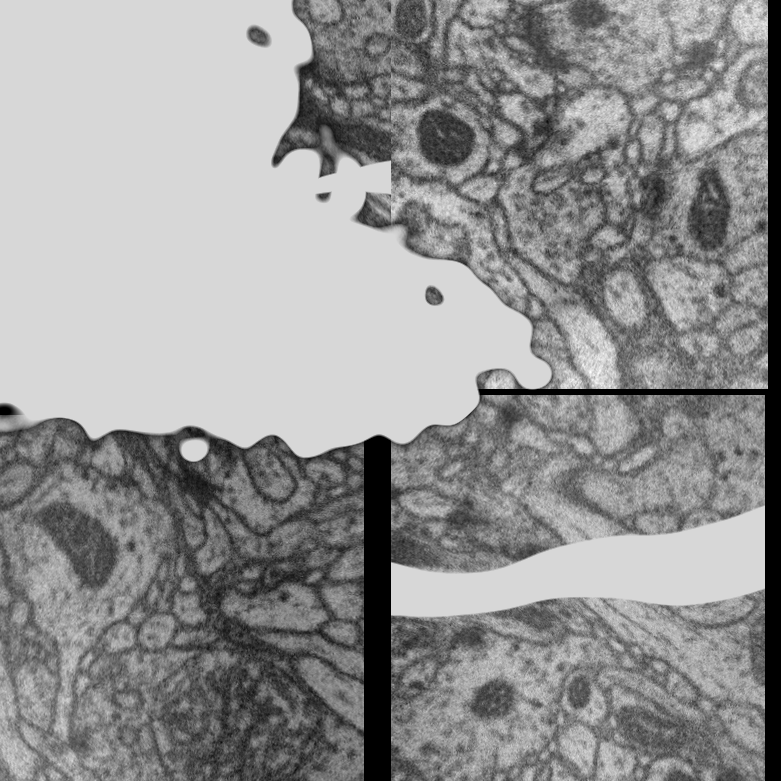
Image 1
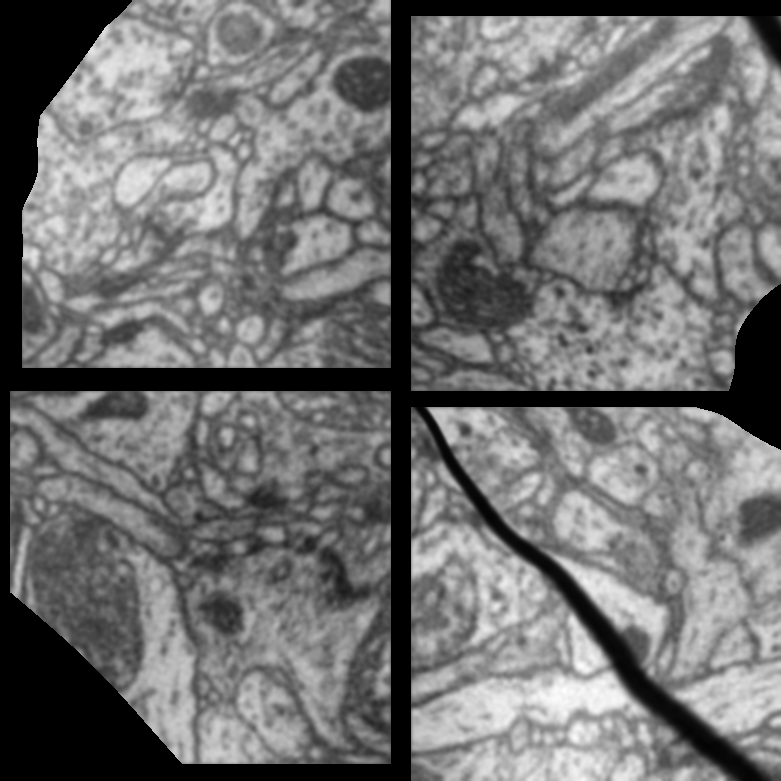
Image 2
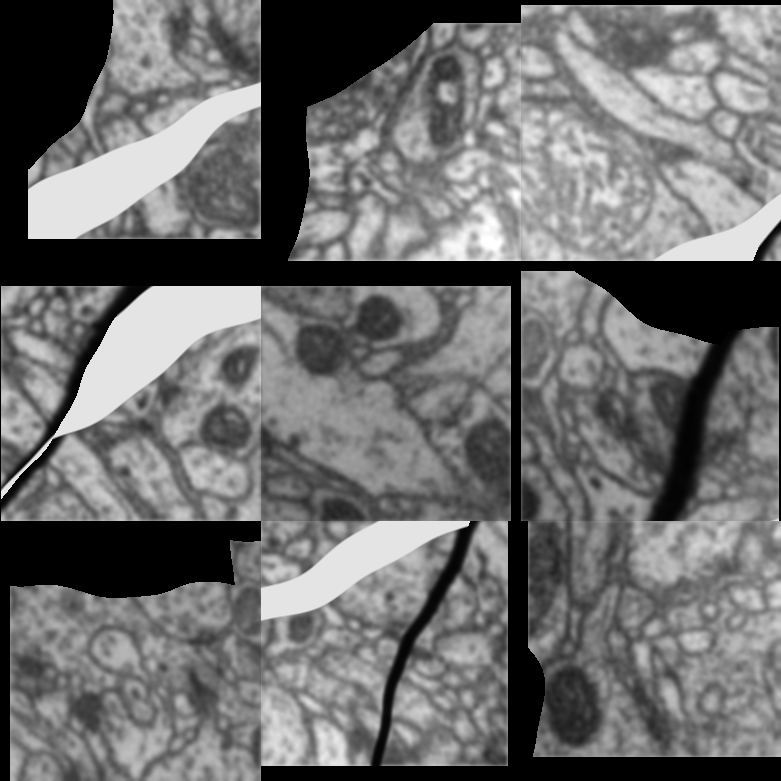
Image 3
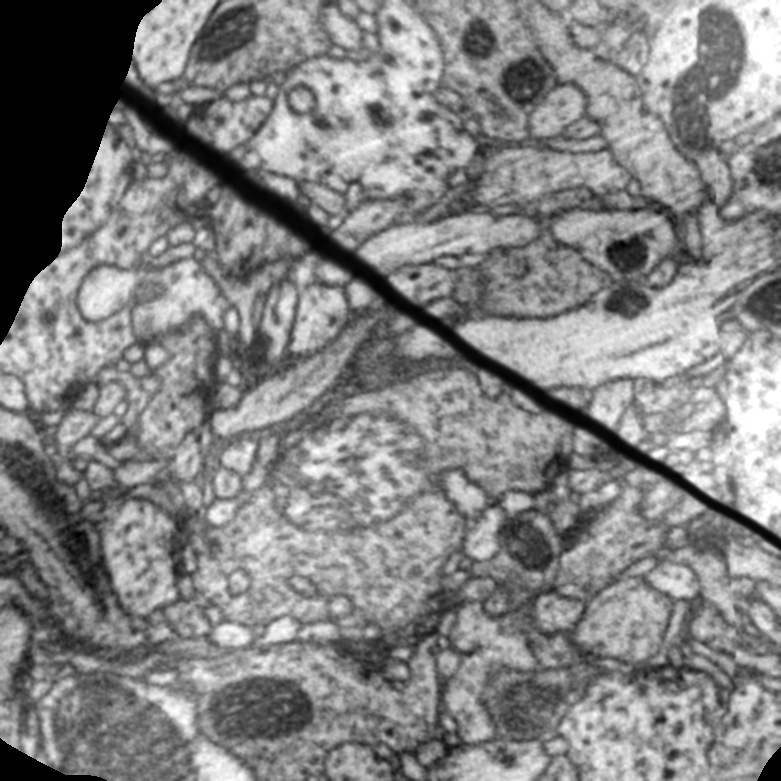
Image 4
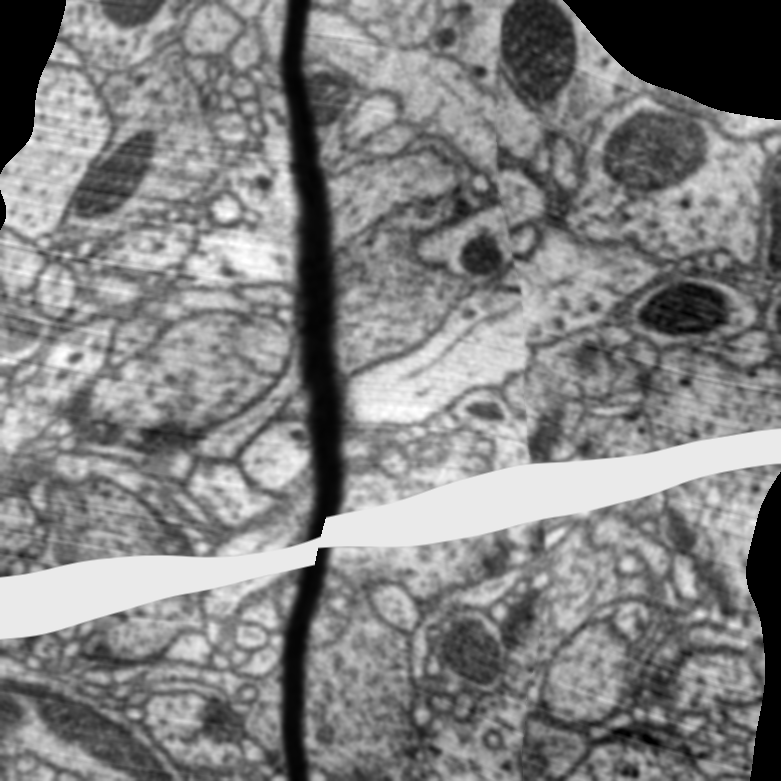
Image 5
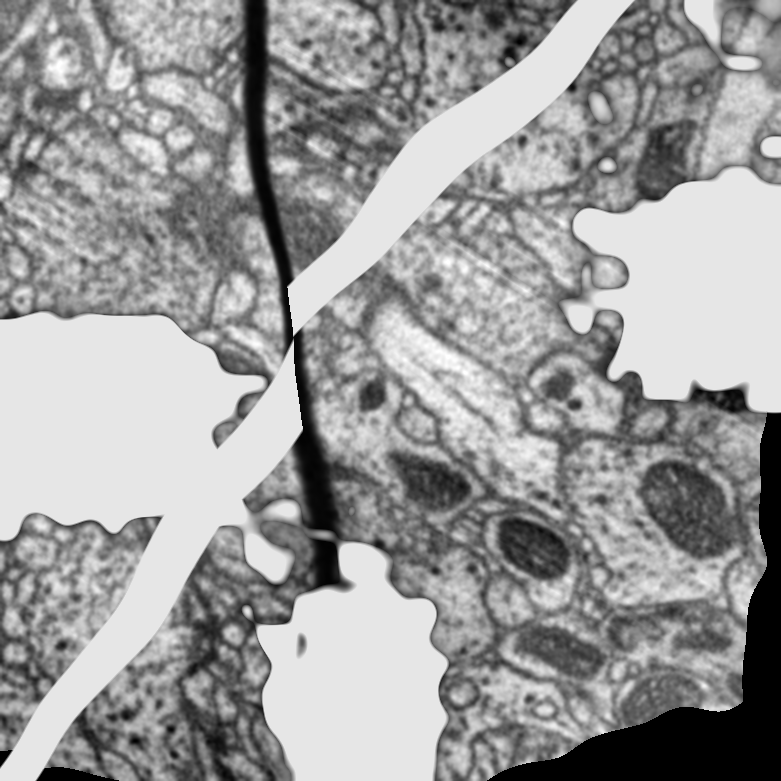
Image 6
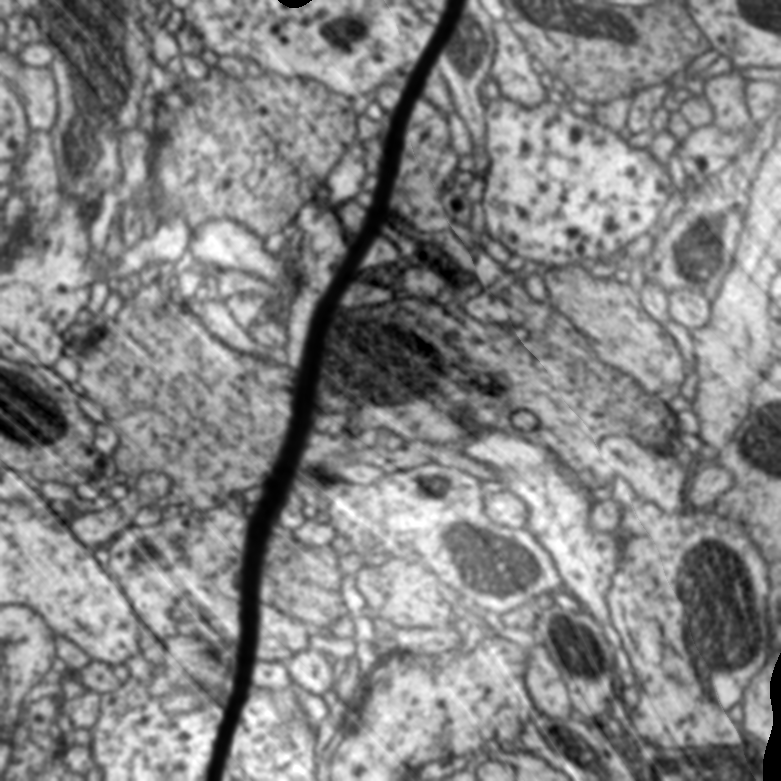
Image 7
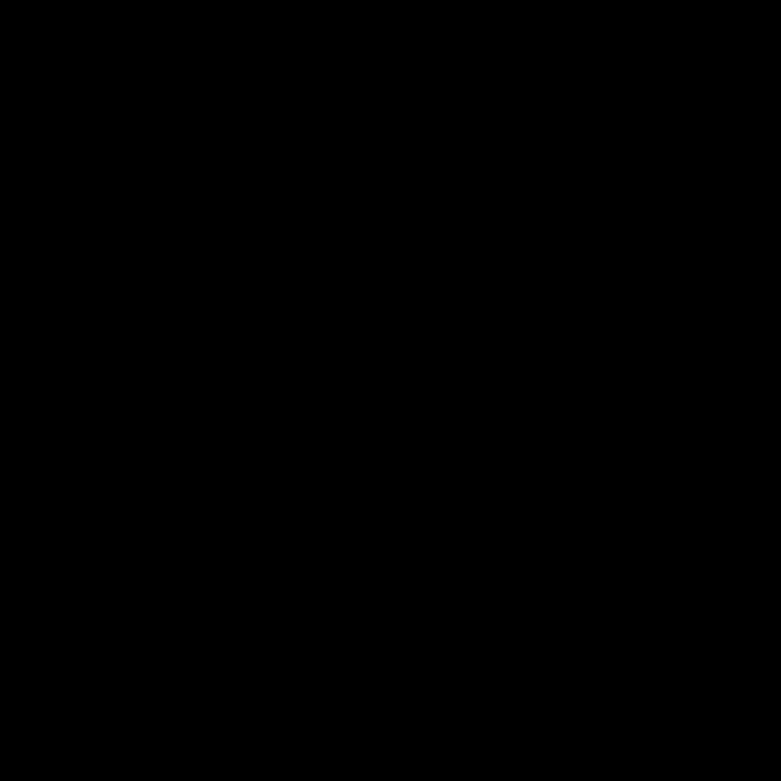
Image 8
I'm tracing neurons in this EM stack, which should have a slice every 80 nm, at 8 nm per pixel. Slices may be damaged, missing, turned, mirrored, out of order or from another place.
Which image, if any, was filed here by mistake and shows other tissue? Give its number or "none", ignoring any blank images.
none

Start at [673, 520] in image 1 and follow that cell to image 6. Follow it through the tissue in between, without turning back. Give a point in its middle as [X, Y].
[648, 424]

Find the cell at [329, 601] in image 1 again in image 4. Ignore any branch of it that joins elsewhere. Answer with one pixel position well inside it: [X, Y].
[625, 245]

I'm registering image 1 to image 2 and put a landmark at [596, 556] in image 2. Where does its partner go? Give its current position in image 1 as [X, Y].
[614, 329]

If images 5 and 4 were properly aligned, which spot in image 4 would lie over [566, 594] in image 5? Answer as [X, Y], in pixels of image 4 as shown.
[616, 542]

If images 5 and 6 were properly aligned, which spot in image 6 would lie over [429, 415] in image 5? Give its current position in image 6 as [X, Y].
[365, 346]

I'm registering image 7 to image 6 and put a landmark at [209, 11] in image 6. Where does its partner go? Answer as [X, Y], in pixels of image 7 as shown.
[281, 160]

